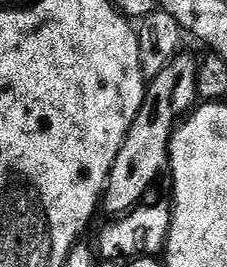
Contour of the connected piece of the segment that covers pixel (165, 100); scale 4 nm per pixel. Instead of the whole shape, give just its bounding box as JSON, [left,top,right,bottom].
[102,55,198,215]

